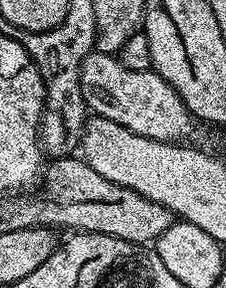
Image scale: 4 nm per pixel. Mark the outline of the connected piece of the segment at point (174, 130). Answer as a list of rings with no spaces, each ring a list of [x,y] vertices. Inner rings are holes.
[[[95,50],[84,58],[80,66],[80,90],[87,109],[93,115],[112,118],[112,122],[128,126],[132,134],[163,142],[186,142],[196,127],[195,118],[180,94],[176,94],[176,90],[172,90],[158,72],[128,70],[117,55],[109,52]]]

